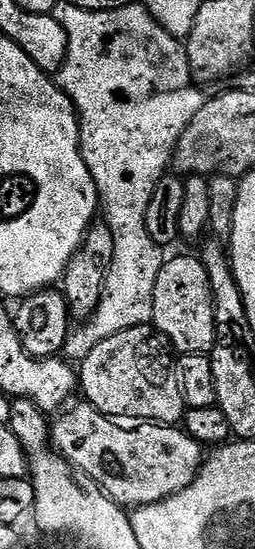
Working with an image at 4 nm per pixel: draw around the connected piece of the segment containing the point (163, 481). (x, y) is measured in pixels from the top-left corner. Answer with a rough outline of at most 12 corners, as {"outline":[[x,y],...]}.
{"outline":[[86,403],[54,418],[62,460],[119,505],[192,485],[204,446]]}

